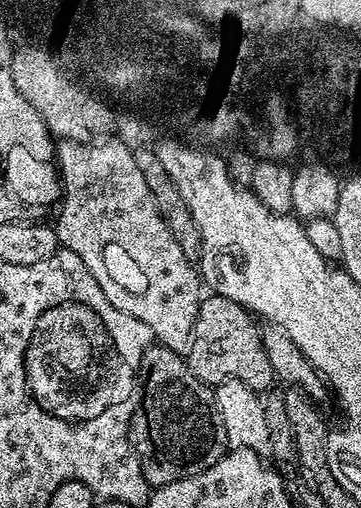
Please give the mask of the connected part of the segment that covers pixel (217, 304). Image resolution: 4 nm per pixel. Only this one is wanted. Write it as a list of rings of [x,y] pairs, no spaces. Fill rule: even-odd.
[[[213,294],[203,299],[198,311],[188,363],[190,369],[211,386],[223,384],[226,380],[239,380],[252,391],[262,394],[276,380],[272,362],[268,362],[268,354],[264,350],[259,321],[244,306],[232,302],[232,298]]]

